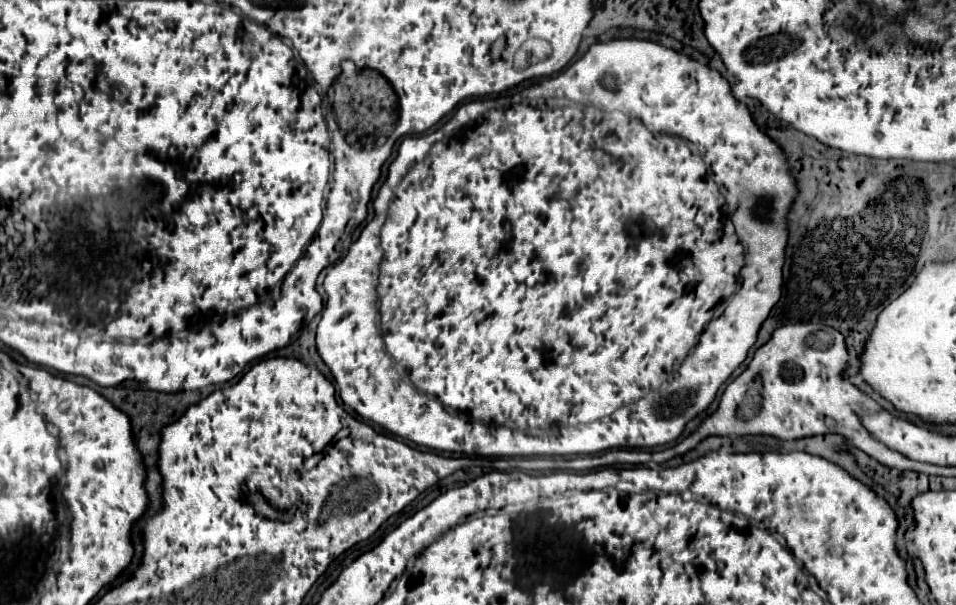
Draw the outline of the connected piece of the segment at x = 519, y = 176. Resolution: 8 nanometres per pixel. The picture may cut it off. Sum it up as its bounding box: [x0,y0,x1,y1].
[317,39,797,457]

